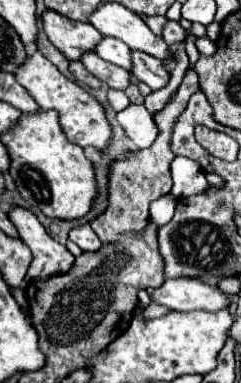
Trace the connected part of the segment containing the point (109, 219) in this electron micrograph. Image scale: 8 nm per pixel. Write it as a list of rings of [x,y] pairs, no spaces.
[[[187,71],[185,79],[181,83],[181,87],[177,89],[177,95],[171,103],[167,103],[159,113],[155,113],[155,121],[159,127],[159,137],[155,139],[155,143],[149,149],[143,151],[135,151],[131,153],[129,159],[119,159],[111,165],[111,179],[109,179],[109,207],[107,211],[97,217],[91,227],[97,233],[97,237],[107,243],[113,245],[121,239],[123,233],[133,233],[137,237],[141,237],[141,233],[145,231],[147,223],[149,223],[149,203],[153,199],[159,199],[167,193],[171,193],[171,161],[175,159],[175,153],[171,151],[171,133],[173,133],[173,125],[177,121],[177,117],[185,111],[185,105],[189,101],[189,97],[199,91],[199,83],[197,83],[197,73],[195,71]]]

